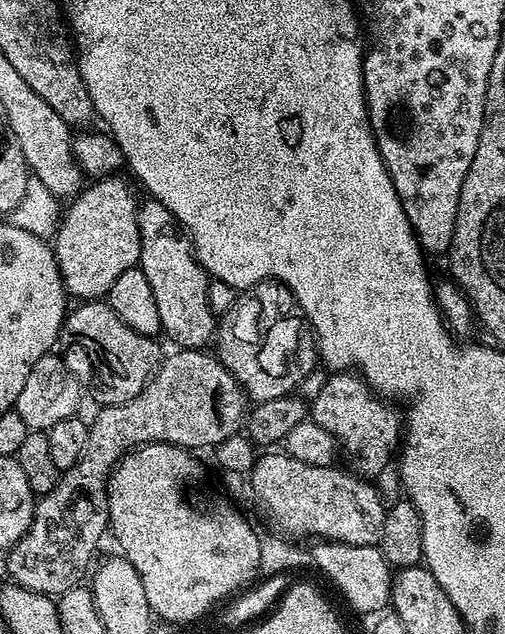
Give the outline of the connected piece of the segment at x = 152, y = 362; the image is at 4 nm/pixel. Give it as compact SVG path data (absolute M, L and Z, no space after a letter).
M103 299L80 302L75 306L77 308L73 312L71 309L65 315L62 336L65 341L68 339L70 343L77 344L92 359L92 372L96 375L97 405L121 404L134 398L160 367L162 351L156 345L157 341L151 336L138 334L138 330L130 330L130 326L126 326L126 322L122 322L122 318L118 318L118 314L114 314L114 310L110 310L110 306Z

